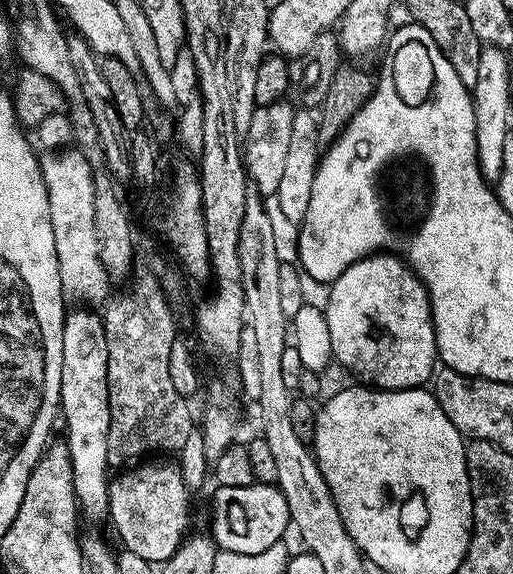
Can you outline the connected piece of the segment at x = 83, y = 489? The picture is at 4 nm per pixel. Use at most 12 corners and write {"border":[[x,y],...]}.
{"border":[[101,313],[62,326],[60,418],[81,513],[107,517],[108,340]]}

